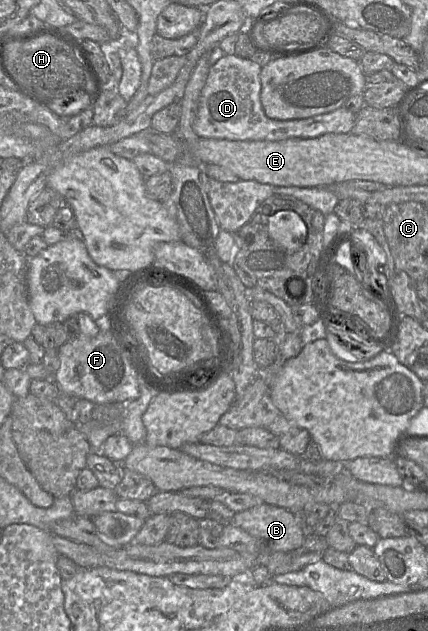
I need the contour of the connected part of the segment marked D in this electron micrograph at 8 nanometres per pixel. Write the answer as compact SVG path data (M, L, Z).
M234 54L223 56L210 67L194 122L194 131L200 138L282 141L290 138L311 139L325 134L351 133L356 114L344 106L305 119L277 120L267 117L260 99L261 69L257 62Z

